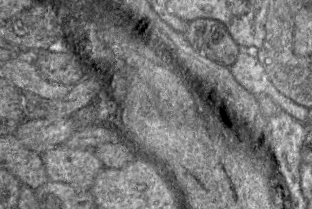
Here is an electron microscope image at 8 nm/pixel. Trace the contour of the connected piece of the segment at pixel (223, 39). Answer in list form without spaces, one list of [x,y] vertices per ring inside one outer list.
[[[214,19],[191,21],[184,36],[199,54],[228,68],[235,63],[240,52],[239,45],[224,24]]]

